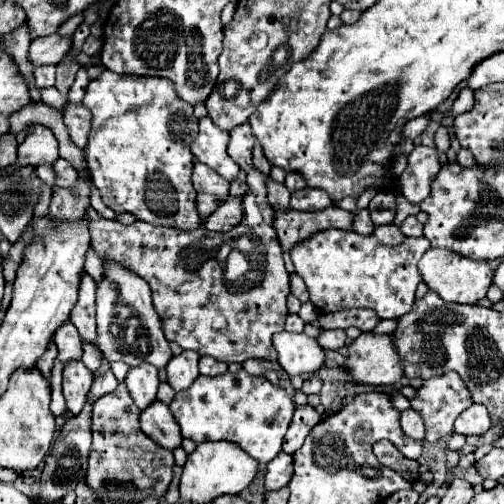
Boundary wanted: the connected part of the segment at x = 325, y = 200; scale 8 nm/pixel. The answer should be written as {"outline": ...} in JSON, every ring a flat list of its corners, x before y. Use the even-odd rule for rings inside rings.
{"outline":[[304,187,300,191,294,191,290,195,290,207,300,209,300,211,318,211,332,205,332,199,326,195,322,189,310,189]]}

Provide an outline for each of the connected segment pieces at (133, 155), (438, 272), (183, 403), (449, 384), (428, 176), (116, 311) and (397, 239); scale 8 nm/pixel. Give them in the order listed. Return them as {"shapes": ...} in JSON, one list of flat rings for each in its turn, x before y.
{"shapes":[[[106,69,100,77,88,83,82,105,92,113,88,143,82,151,88,163,90,179,94,179,94,185,100,189,102,201,116,213,130,211,136,219,152,225,166,223,178,229,200,227,202,219,196,213,196,191,190,179,194,167,190,145,198,135,198,119,194,117,194,107,180,99,174,83,162,77,118,75]],[[434,247,426,251,426,255,420,259,418,269,424,283,432,291,436,291,442,299,454,301,454,303,468,303,468,305,474,305,486,297,488,287,492,285,492,277,494,277,494,271,490,269,488,261,472,261,472,259,460,257,458,253,450,249,434,249]],[[244,369,216,377,198,375,188,389,176,393,170,401,170,411,180,425,182,437,194,439,194,443,208,439,234,441,258,463,270,463,280,453,295,409,284,389,272,385,264,375,248,375]],[[448,371,440,377,432,377,428,379,420,389,418,395,412,399,412,409,416,409,426,425,426,441,434,443,438,439,446,439,448,435,452,435,452,427,454,427,454,419,472,405,472,397,470,391,466,389,466,383,460,379,460,375,454,375,454,371]],[[416,147,408,155,408,167,400,175,400,191,410,203,422,203,430,195,430,185,436,179,441,164,434,147]],[[102,259,104,277,96,289,96,345,102,351,106,361,124,361,128,365,136,365,142,361,152,363,154,367,166,367,172,357,168,341,162,333,160,317,152,305,150,285,130,271,116,263,114,259]],[[380,225,374,229,374,237,382,243,382,245,396,245,402,243,404,235,396,225]]]}

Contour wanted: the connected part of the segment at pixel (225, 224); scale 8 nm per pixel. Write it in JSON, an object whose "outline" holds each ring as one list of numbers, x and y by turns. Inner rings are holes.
{"outline":[[228,197,228,201,204,221,204,227,210,231,230,231,240,221,242,221,242,199]]}

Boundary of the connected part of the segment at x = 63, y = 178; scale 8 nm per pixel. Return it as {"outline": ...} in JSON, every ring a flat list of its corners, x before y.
{"outline":[[58,159,54,163,54,171,58,173,58,187,66,187,66,189,78,187,78,173,64,159]]}

